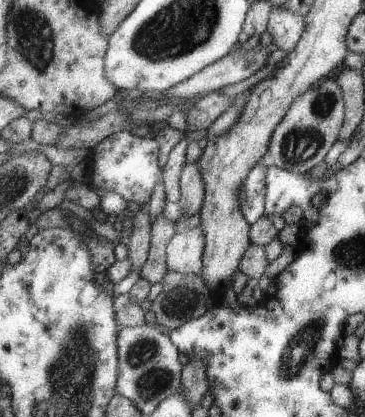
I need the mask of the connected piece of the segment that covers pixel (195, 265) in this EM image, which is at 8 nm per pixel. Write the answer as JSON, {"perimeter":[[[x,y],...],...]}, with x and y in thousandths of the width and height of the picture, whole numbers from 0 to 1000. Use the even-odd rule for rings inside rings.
{"perimeter":[[[551,537],[537,547],[490,547],[458,595],[458,635],[466,652],[551,662],[559,643],[562,561]]]}

